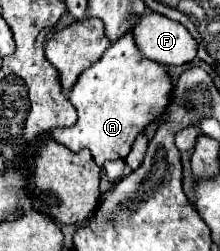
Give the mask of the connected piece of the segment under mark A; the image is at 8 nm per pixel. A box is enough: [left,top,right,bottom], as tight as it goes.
[46,33,172,167]

